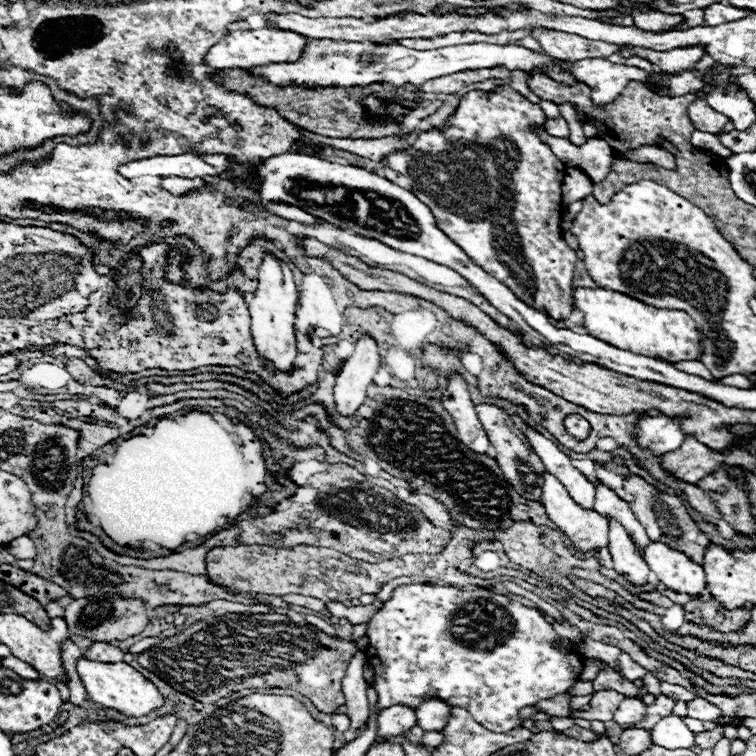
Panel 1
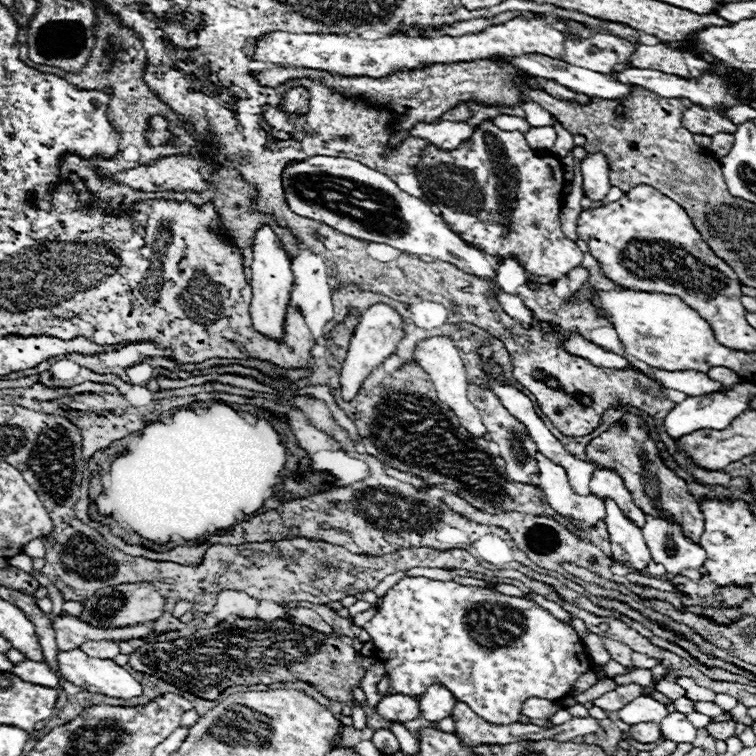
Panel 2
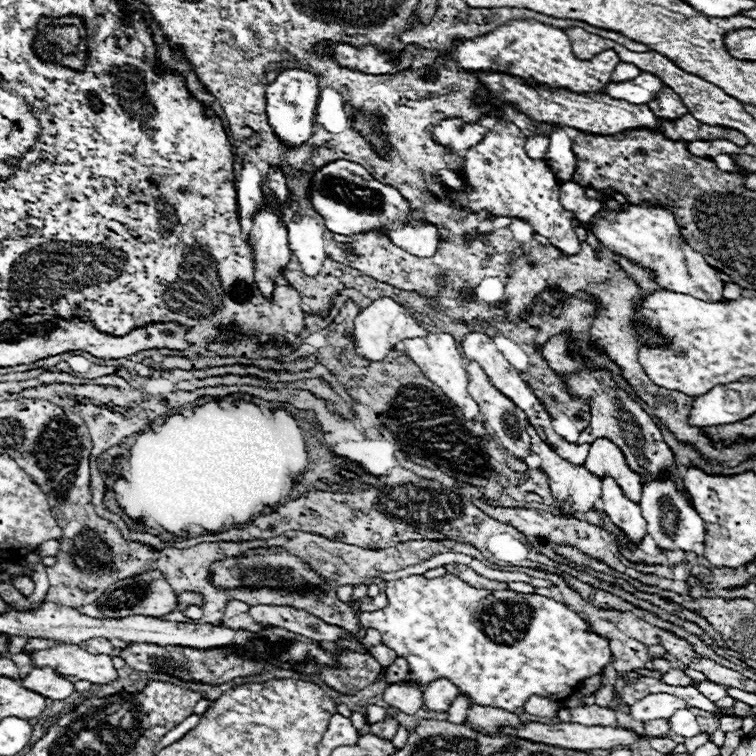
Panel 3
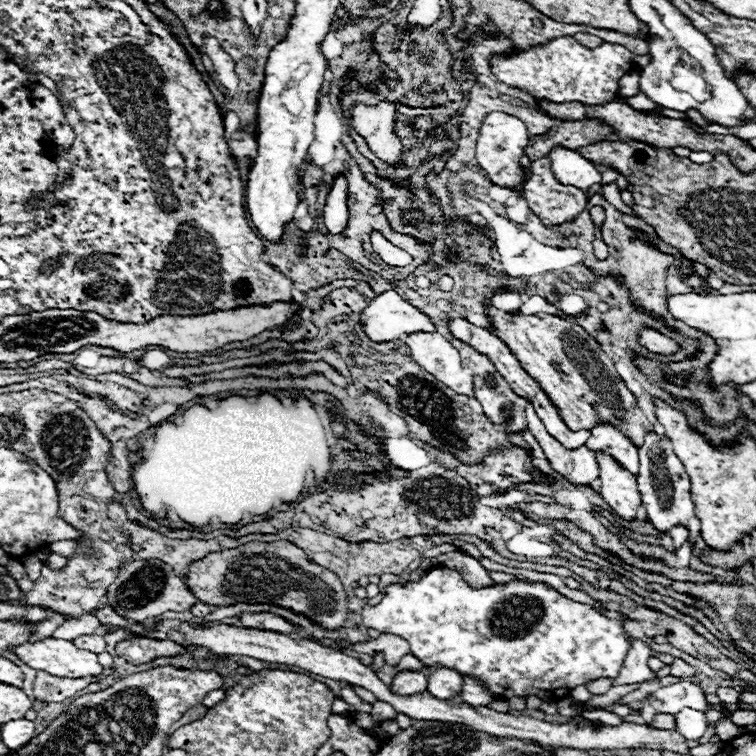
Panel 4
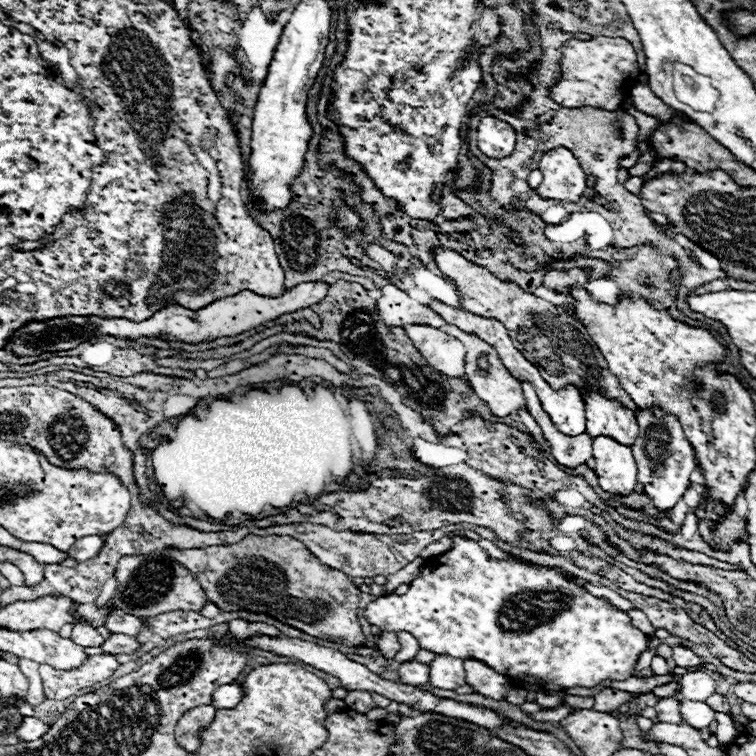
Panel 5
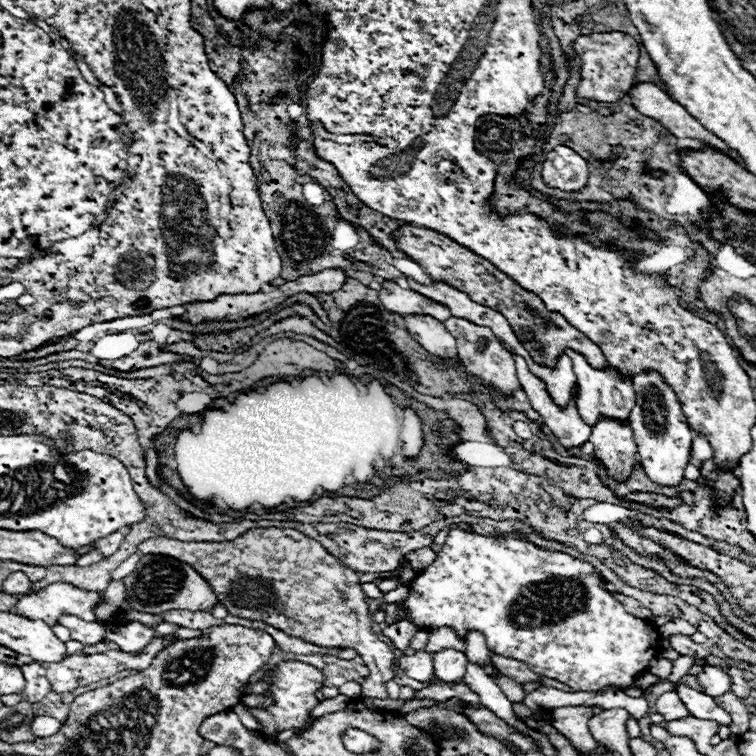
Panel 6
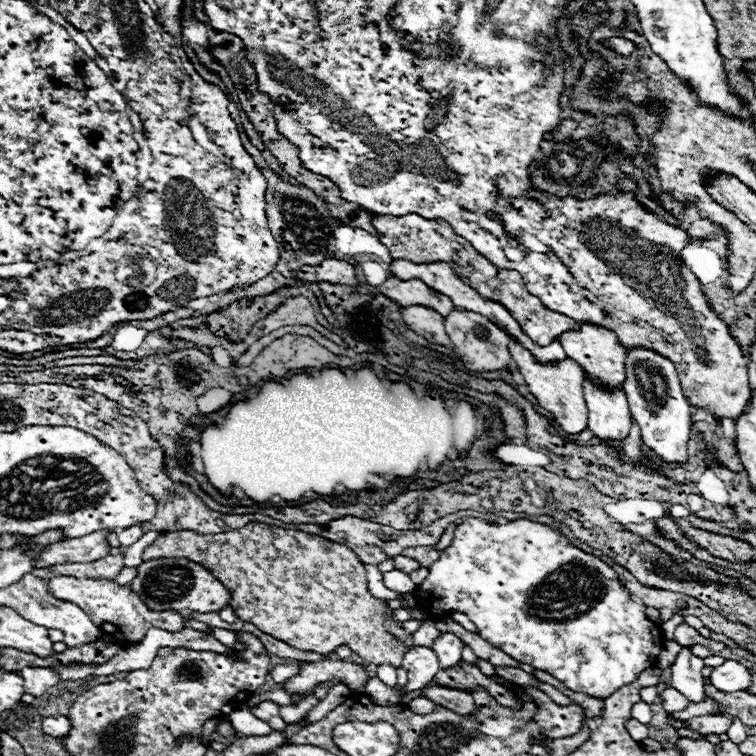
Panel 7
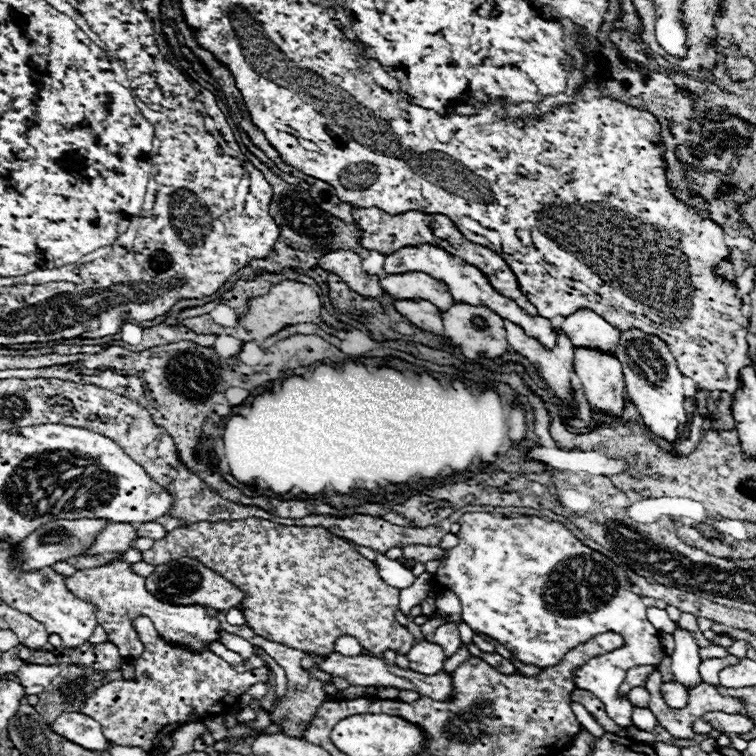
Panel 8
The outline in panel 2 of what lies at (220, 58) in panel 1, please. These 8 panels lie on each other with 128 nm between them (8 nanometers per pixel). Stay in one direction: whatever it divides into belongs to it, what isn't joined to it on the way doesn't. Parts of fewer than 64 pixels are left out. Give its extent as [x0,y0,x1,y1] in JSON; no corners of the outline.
[256,16,564,78]

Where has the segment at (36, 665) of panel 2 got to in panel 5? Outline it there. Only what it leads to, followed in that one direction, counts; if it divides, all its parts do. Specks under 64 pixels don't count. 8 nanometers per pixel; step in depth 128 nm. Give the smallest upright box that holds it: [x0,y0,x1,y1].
[40,654,120,700]

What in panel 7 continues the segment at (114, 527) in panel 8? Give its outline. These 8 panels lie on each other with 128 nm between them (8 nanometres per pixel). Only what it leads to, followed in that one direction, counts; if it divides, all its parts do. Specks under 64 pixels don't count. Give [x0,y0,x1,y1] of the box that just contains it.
[36,530,110,568]

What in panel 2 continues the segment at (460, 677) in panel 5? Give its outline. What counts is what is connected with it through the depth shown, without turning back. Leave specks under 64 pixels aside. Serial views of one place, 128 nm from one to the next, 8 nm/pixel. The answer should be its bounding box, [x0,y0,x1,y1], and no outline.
[418,684,456,722]

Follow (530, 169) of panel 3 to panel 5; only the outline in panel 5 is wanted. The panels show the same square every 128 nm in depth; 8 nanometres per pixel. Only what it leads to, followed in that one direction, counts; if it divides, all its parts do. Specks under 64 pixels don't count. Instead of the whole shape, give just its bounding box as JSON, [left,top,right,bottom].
[478,116,586,202]

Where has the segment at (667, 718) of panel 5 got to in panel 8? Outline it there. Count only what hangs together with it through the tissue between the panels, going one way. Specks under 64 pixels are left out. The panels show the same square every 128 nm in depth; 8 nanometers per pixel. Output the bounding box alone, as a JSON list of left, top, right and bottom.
[660,680,688,708]

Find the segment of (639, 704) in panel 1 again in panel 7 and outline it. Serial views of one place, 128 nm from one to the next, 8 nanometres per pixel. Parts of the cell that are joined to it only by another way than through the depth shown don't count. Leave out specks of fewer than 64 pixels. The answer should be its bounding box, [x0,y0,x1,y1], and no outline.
[708,660,752,692]

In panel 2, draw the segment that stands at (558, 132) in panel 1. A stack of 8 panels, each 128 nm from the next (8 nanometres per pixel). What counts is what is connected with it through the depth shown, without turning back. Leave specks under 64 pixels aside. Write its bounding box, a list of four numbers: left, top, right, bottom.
[525,127,556,152]

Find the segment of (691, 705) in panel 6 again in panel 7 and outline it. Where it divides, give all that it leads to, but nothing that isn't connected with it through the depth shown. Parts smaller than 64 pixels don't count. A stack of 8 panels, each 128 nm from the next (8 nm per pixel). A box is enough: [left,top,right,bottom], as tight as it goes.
[672,646,746,744]

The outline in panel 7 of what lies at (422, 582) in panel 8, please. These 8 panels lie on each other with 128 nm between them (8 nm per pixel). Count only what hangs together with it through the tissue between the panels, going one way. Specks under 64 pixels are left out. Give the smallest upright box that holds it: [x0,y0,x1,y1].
[365,564,404,600]

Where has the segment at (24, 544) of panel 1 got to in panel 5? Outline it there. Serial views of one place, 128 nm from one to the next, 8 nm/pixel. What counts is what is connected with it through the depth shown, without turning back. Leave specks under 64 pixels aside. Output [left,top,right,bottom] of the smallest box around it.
[68,536,104,562]

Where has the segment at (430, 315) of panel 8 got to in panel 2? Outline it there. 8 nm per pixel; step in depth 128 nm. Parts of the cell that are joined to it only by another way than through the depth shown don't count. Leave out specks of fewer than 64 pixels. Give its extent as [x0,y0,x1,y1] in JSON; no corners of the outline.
[414,336,486,436]

